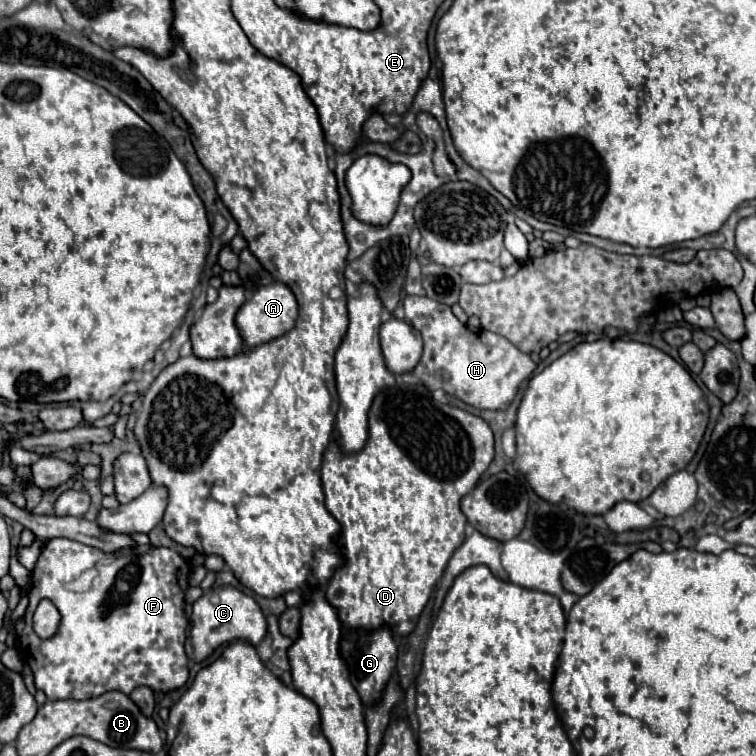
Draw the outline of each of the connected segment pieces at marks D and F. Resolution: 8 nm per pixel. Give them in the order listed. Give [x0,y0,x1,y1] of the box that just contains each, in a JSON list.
[[321,383,493,635],[19,539,189,699]]

